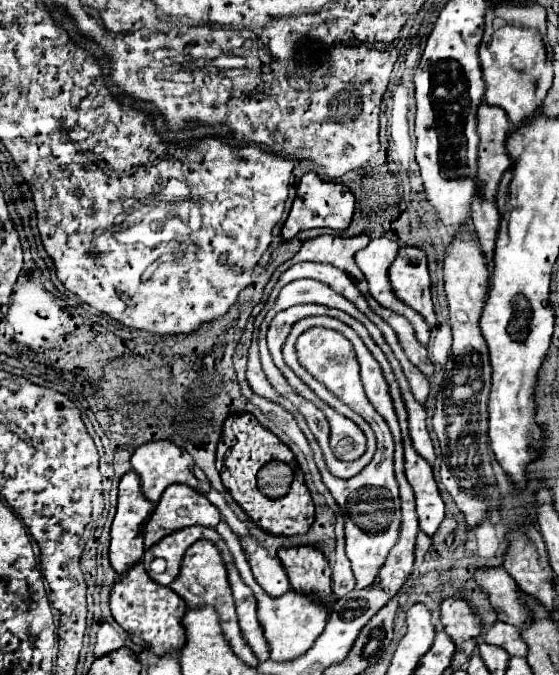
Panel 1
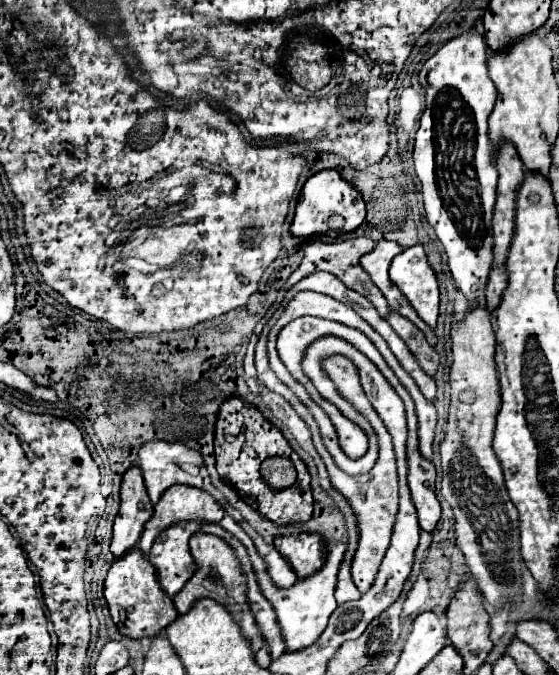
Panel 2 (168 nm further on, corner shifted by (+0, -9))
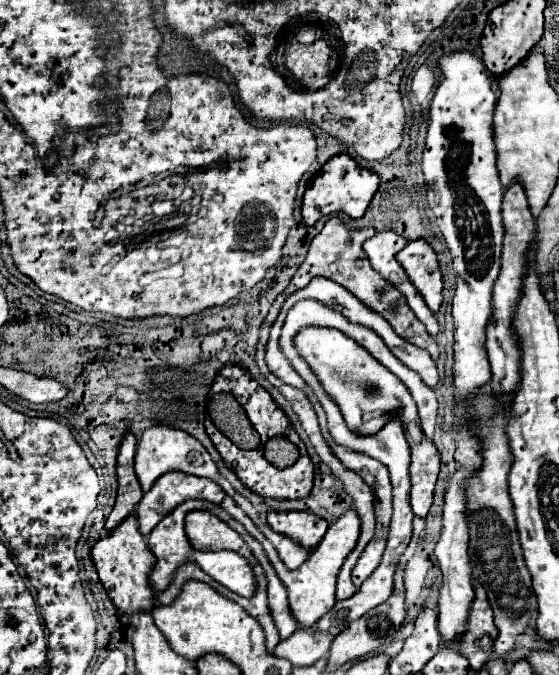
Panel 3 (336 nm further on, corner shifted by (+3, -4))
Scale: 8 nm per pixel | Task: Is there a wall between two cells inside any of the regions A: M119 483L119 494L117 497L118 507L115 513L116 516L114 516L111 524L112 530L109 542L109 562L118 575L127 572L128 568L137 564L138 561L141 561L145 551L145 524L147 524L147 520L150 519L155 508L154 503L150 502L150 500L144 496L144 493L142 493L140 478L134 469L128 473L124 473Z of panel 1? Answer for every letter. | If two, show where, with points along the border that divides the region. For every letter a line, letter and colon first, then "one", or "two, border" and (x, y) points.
A: one

